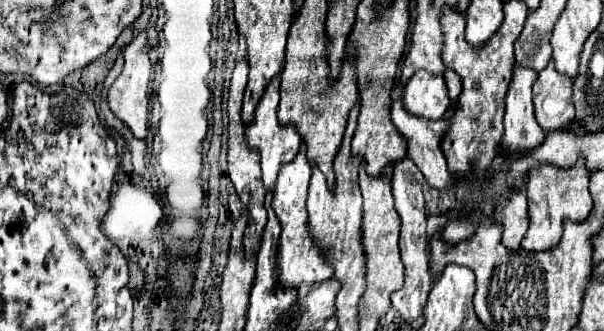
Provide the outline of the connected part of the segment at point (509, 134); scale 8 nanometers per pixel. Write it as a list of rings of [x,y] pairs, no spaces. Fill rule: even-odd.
[[[521,64],[513,66],[513,78],[505,96],[505,134],[503,144],[511,150],[535,148],[545,140],[543,130],[539,128],[531,102],[531,86],[537,80],[533,68],[523,68]]]

